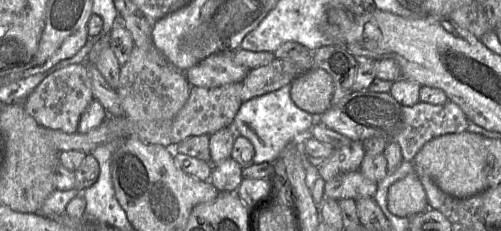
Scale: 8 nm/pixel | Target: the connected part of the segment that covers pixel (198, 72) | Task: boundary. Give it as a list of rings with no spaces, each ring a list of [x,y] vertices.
[[[233,50],[211,54],[186,72],[191,86],[214,88],[244,80],[250,69],[234,60]]]

